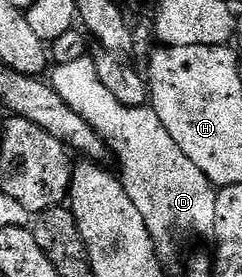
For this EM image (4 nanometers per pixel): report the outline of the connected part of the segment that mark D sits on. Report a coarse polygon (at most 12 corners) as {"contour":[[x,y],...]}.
{"contour":[[89,56],[52,88],[105,141],[162,259],[212,235],[213,181]]}

